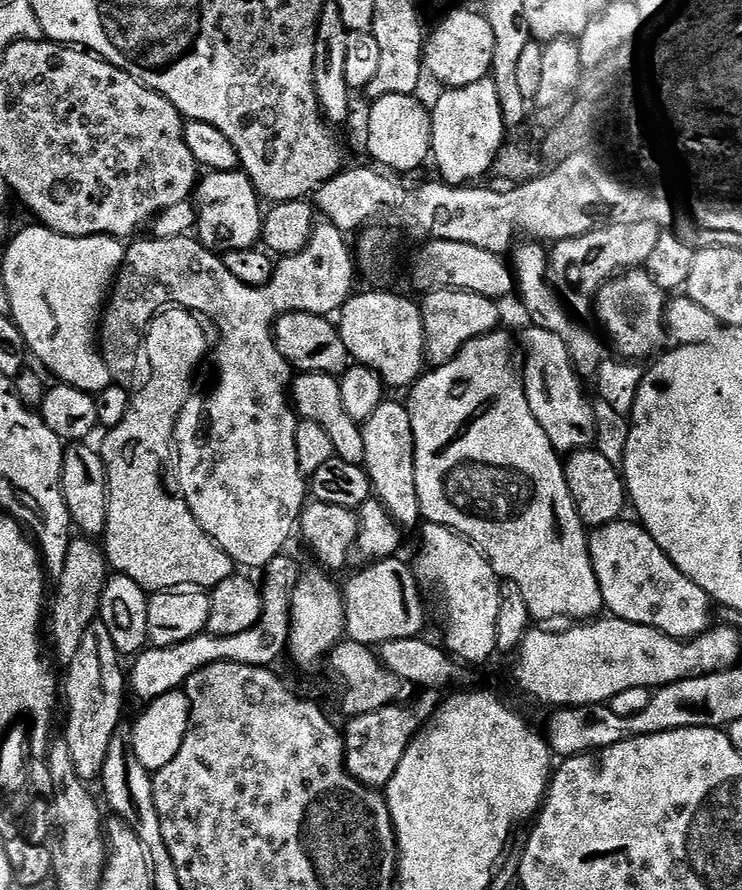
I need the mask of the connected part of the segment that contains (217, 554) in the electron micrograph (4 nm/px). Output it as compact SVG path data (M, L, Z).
M168 312L168 316L160 316L160 320L152 324L152 336L146 336L146 339L149 378L142 387L135 389L122 422L103 433L104 445L98 448L108 475L108 521L102 537L104 555L113 573L132 578L148 594L184 590L189 586L196 590L211 590L234 574L232 560L207 536L202 526L198 526L184 499L176 494L171 496L164 489L164 480L160 477L160 456L168 452L168 439L172 436L176 415L188 400L196 367L210 350L206 346L206 337L200 336L197 320L185 316L184 312Z

